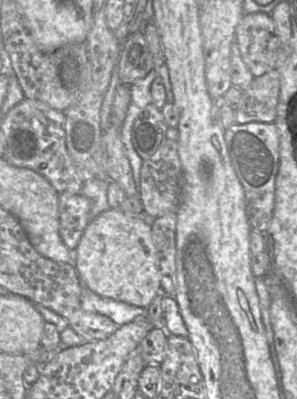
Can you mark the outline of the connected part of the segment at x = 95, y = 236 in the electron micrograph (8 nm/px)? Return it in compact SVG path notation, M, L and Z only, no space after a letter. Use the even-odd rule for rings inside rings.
M110 208L88 223L73 254L83 286L102 297L148 308L160 292L161 273L151 219Z

